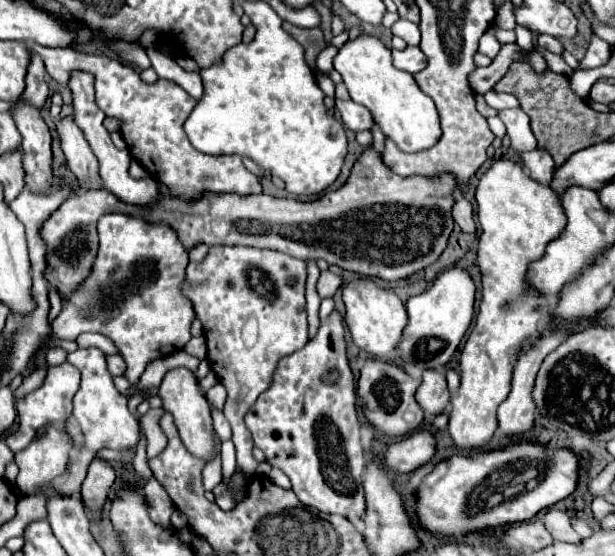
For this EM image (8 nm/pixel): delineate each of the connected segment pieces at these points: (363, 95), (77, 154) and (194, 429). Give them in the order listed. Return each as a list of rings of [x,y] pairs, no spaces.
[[[362,34],[346,42],[334,58],[334,68],[342,74],[350,98],[372,112],[376,126],[402,152],[422,152],[438,142],[442,128],[432,98],[418,88],[412,74],[394,68],[392,52],[378,38]]]
[[[68,116],[62,122],[58,122],[56,130],[62,140],[62,150],[66,154],[68,168],[78,178],[80,186],[84,190],[102,188],[102,184],[98,180],[98,160],[96,160],[94,152],[90,152],[90,146],[86,144],[82,130],[74,122],[74,116]]]
[[[188,368],[168,370],[162,384],[160,384],[160,388],[158,388],[158,396],[164,402],[164,410],[174,416],[176,428],[178,428],[180,438],[186,444],[186,448],[190,448],[190,452],[194,456],[200,456],[200,458],[210,462],[212,456],[214,456],[212,416],[210,416],[210,406],[208,406],[204,394],[200,392],[200,386],[198,386],[198,380],[196,380],[194,372],[190,372]]]

